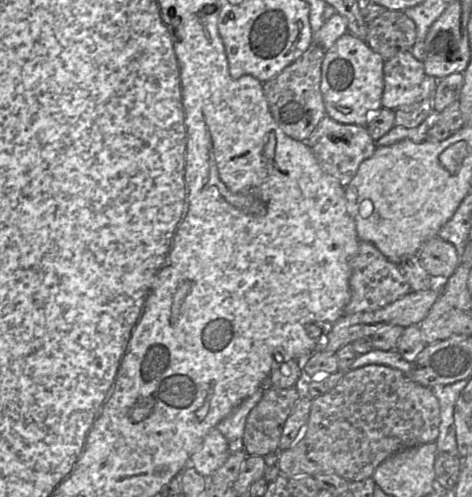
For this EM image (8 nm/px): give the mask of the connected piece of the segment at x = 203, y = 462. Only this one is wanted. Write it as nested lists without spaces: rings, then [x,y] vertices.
[[[211,429],[205,436],[201,448],[195,452],[188,466],[192,466],[204,477],[211,477],[231,454],[230,445],[217,429]]]

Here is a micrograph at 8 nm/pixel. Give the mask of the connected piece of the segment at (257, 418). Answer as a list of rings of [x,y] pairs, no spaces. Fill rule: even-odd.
[[[271,386],[264,392],[261,400],[251,410],[246,420],[242,443],[248,456],[265,456],[280,451],[279,444],[284,424],[299,398],[300,395],[296,387],[281,389]]]

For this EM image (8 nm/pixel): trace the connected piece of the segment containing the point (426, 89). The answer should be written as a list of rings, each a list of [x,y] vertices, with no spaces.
[[[411,51],[401,52],[384,63],[382,107],[398,110],[432,99],[437,83],[437,79],[425,73],[423,62],[417,60]]]

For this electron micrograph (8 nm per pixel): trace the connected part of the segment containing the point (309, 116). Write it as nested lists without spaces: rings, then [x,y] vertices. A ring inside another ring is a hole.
[[[312,43],[293,63],[277,76],[263,83],[263,90],[270,111],[283,132],[298,141],[308,141],[319,122],[326,116],[321,93],[322,63],[326,50]]]

